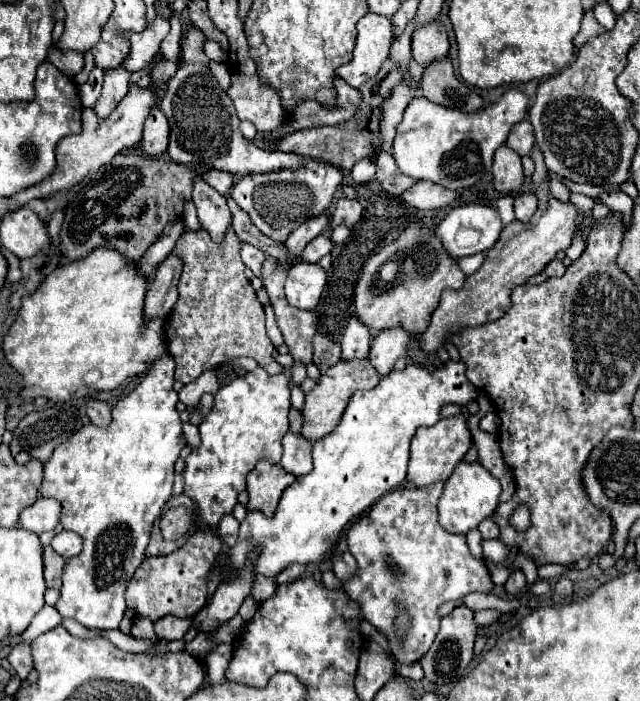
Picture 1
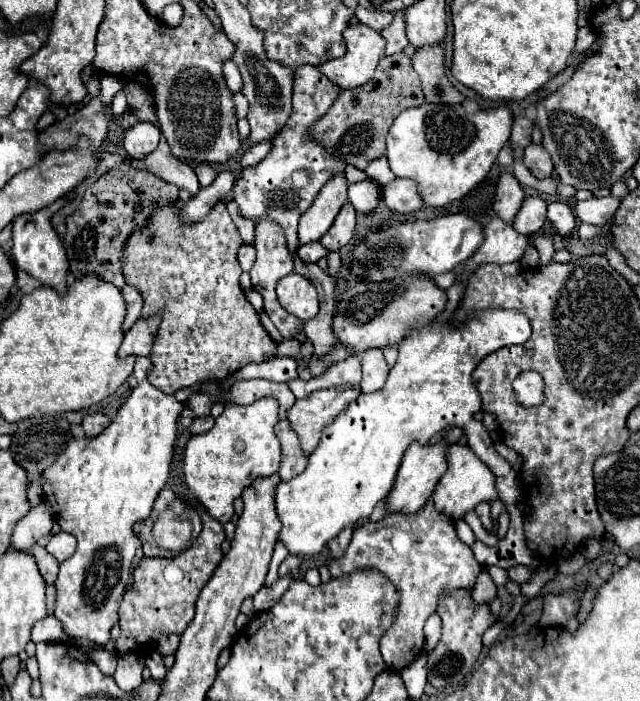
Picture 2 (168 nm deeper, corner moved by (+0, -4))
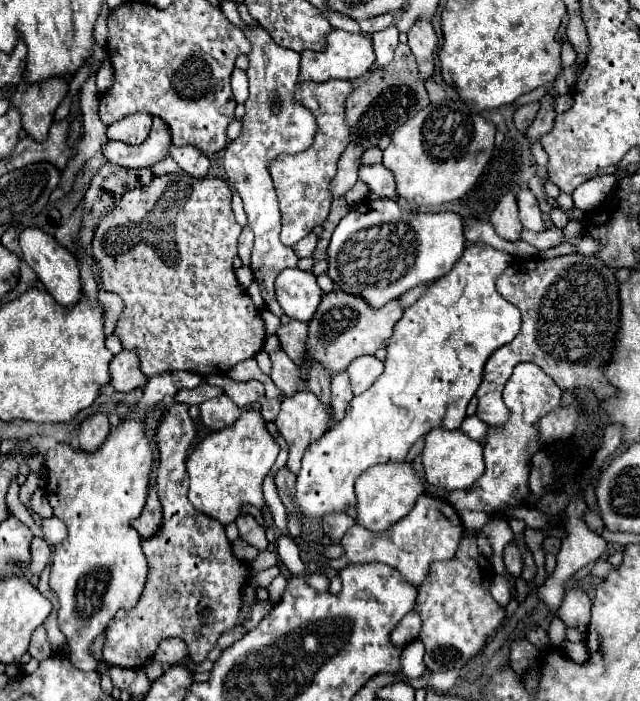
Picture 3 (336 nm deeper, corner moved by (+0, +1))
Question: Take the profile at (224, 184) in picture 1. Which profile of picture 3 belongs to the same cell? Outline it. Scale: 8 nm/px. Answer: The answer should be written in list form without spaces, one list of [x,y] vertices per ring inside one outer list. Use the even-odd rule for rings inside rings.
[[[186,145],[186,147],[172,147],[170,149],[170,157],[178,163],[178,167],[188,173],[190,177],[206,177],[208,175],[208,169],[210,169],[210,161],[206,159],[206,155],[192,147],[192,145]]]

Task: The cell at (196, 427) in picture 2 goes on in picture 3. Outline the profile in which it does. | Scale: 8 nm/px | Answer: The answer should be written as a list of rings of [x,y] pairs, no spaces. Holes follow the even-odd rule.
[[[228,395],[204,401],[200,405],[202,423],[212,431],[218,431],[218,429],[232,425],[240,417],[240,413],[242,413],[242,409],[236,407]]]

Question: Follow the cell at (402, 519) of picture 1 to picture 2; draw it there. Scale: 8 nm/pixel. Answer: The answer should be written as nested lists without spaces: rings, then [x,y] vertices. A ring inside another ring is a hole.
[[[428,500],[422,510],[414,514],[392,512],[380,522],[358,526],[346,554],[340,560],[332,560],[330,574],[332,578],[340,578],[352,574],[354,570],[370,568],[382,572],[400,596],[394,622],[380,638],[380,654],[386,666],[394,672],[406,668],[424,652],[424,622],[432,612],[436,612],[440,598],[454,590],[472,588],[482,572],[472,548],[458,538],[454,522],[446,514],[440,514],[432,500]]]

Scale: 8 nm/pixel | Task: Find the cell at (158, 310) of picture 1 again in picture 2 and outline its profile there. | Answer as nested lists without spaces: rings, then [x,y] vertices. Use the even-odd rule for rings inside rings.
[[[160,312],[154,314],[154,318],[148,318],[148,320],[138,318],[134,322],[134,326],[126,332],[118,354],[120,356],[150,356],[152,342],[154,342],[154,336],[158,332],[160,320],[162,320]]]

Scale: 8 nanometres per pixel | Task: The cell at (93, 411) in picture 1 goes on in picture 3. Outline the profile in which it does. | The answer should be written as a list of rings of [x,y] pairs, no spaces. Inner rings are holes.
[[[96,413],[80,425],[80,451],[94,453],[108,437],[108,415]]]

